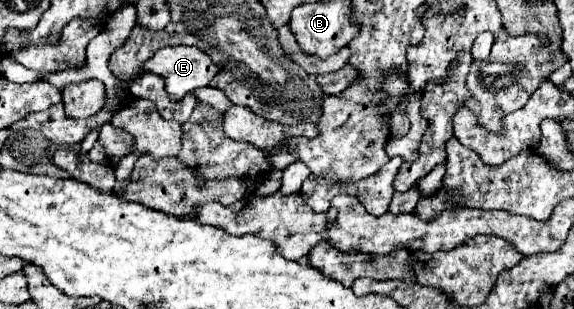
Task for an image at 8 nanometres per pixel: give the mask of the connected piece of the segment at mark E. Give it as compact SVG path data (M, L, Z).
M163 47L145 63L145 71L161 75L167 81L169 99L177 101L185 93L209 85L219 67L197 47Z

